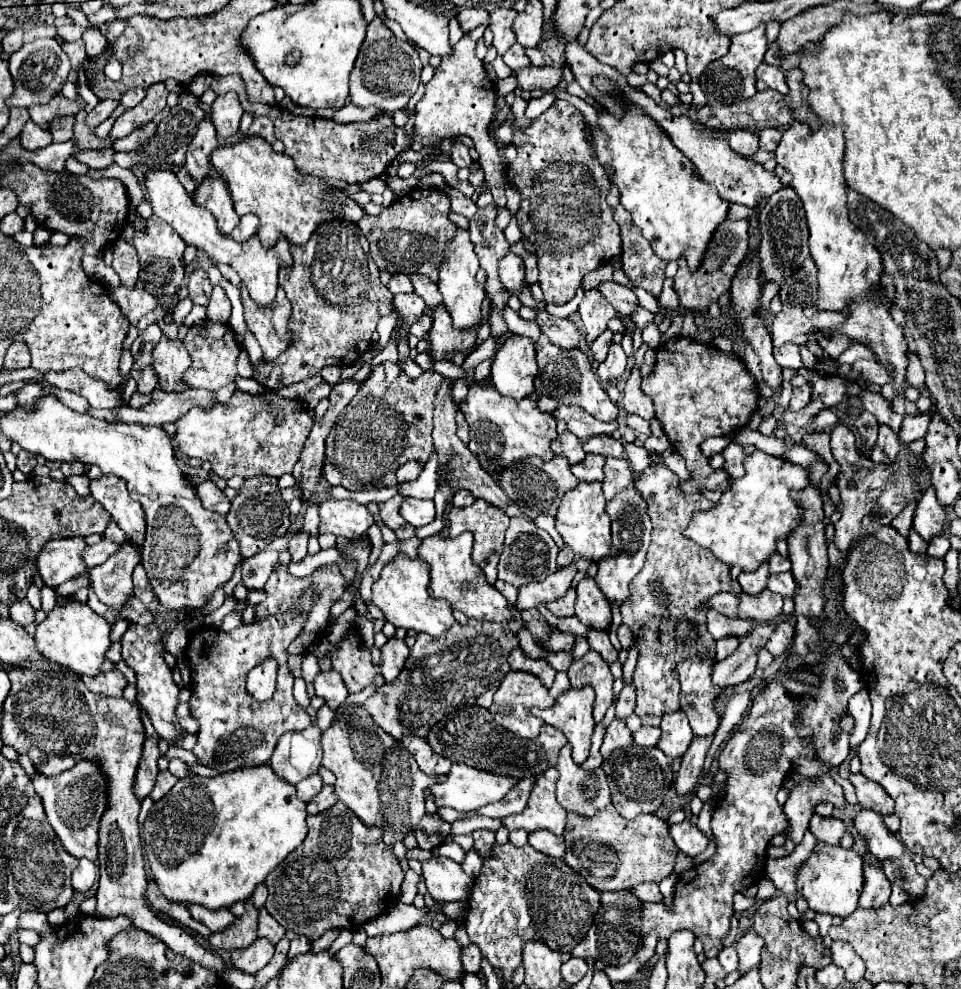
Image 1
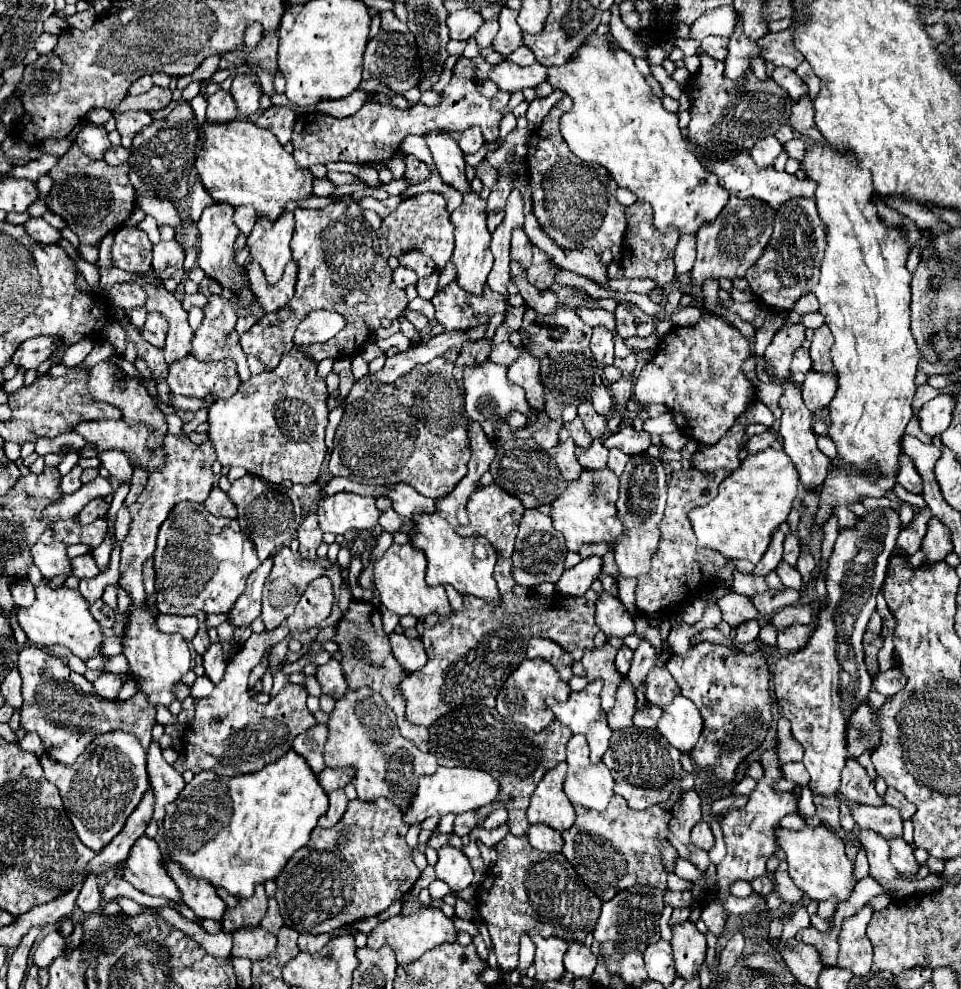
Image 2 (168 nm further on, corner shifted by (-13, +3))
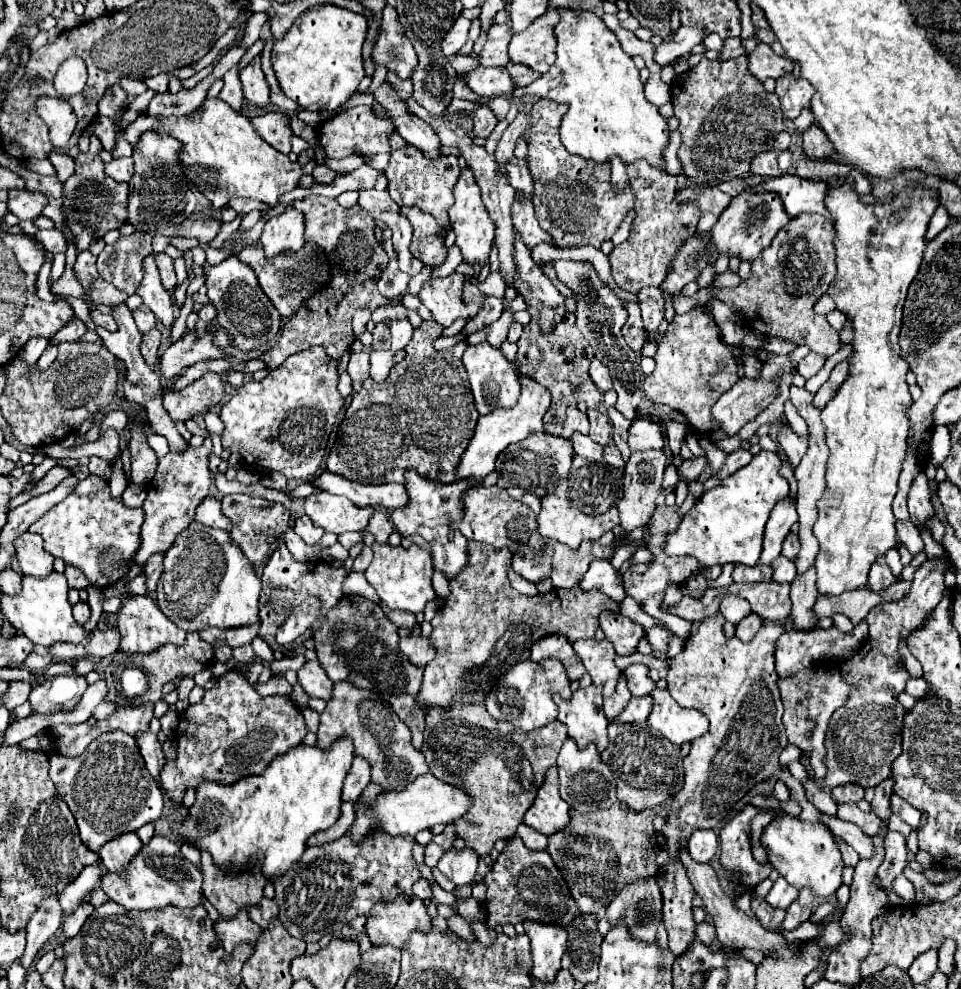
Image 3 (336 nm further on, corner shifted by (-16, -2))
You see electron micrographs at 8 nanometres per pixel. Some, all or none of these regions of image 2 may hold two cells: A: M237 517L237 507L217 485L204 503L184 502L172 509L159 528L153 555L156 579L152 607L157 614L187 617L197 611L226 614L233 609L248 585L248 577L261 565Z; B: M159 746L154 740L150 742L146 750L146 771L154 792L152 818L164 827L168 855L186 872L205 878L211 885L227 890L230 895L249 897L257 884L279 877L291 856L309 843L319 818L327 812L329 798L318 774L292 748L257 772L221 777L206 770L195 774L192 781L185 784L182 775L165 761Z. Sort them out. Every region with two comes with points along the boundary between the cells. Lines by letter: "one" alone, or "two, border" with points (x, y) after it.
A: two, border (204, 503), (204, 507), (213, 515), (236, 519)
B: two, border (185, 784), (176, 799), (165, 806), (162, 822)

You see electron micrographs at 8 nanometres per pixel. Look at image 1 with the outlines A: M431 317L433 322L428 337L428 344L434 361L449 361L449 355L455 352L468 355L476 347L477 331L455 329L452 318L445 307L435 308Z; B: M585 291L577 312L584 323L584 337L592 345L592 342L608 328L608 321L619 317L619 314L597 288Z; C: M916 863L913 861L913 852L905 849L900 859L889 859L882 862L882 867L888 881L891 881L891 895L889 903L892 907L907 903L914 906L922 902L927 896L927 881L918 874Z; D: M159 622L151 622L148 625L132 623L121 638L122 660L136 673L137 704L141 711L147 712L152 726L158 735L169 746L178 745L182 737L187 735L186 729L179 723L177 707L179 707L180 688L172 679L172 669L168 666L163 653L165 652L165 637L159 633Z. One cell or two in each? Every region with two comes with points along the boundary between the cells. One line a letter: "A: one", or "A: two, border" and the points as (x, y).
A: one
B: one
C: two, border (891, 882), (894, 881), (907, 893), (907, 902)
D: one

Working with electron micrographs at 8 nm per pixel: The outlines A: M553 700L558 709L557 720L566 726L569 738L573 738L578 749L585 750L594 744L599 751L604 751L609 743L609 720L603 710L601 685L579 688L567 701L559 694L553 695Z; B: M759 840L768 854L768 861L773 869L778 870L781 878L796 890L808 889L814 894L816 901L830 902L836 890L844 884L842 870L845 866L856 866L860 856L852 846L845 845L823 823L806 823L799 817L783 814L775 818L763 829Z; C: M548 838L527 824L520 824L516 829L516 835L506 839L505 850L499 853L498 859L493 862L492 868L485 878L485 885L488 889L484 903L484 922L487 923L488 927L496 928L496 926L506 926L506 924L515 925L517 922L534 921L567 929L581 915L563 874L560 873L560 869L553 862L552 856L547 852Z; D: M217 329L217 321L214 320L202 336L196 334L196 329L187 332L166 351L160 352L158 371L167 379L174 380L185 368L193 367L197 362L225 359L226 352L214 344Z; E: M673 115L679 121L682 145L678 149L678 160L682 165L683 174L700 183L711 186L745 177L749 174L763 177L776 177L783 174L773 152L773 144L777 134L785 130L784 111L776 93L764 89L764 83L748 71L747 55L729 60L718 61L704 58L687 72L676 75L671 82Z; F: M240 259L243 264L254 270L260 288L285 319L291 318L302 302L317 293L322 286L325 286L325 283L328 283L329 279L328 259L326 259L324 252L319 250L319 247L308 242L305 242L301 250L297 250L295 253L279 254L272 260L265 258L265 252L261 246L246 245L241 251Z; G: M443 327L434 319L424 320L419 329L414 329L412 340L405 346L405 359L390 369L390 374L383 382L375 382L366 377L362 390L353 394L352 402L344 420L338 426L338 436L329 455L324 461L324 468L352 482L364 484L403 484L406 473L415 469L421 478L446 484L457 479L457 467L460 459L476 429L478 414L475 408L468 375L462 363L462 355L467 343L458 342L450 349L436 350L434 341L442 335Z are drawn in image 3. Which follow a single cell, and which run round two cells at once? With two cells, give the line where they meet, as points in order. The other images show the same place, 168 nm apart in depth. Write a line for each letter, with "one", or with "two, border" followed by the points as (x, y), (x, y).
A: one
B: two, border (834, 838), (833, 840), (841, 853), (841, 859), (845, 865)
C: two, border (516, 834), (530, 849), (546, 851)
D: one
E: two, border (772, 151), (768, 150), (758, 153), (751, 160), (750, 173)
F: one
G: one

